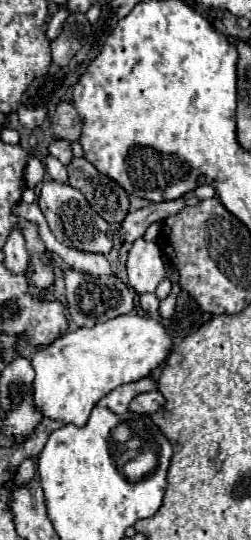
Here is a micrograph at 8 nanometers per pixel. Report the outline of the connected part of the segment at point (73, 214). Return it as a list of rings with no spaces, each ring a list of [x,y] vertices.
[[[60,181],[42,183],[38,205],[48,221],[50,231],[66,247],[86,251],[86,253],[100,253],[100,255],[108,255],[112,251],[114,241],[112,241],[110,225],[88,205],[86,197],[80,191],[72,189],[68,183],[60,183]]]

